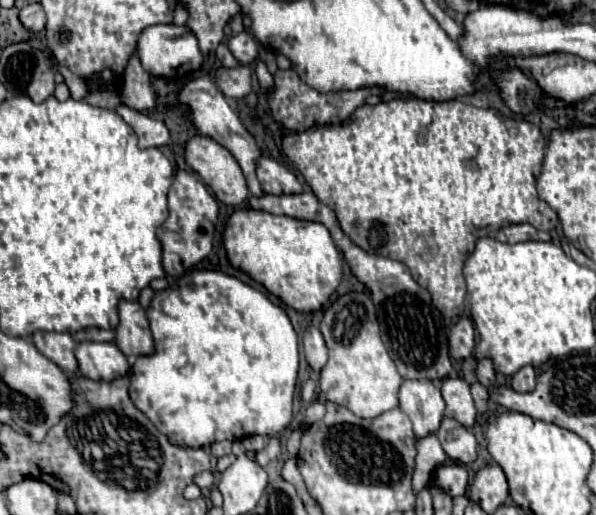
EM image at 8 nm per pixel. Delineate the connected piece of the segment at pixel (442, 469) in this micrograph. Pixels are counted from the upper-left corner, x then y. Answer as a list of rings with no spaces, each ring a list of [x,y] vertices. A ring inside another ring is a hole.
[[[442,464],[442,466],[438,466],[434,470],[434,480],[452,498],[466,494],[466,488],[468,488],[468,472],[460,464],[452,464],[452,466],[444,466]]]

